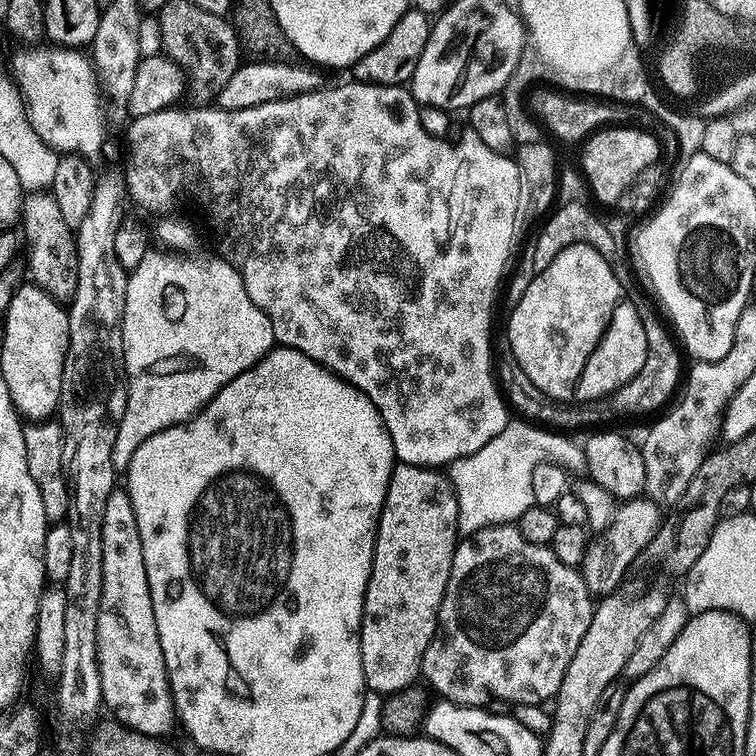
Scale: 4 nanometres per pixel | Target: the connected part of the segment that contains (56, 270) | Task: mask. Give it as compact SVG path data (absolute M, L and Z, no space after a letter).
M51 191L30 192L20 208L24 236L28 239L27 275L46 294L61 302L71 301L78 286L78 254L73 225L63 220Z

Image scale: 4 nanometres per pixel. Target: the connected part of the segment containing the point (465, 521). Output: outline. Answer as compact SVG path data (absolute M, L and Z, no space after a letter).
M516 418L509 419L502 434L494 434L494 438L490 438L482 450L474 450L474 454L447 465L446 475L456 492L461 533L471 534L495 524L519 521L523 512L536 504L530 478L534 478L534 466L538 464L558 464L569 474L587 473L584 450L579 443L559 436L564 435L559 431L532 424Z

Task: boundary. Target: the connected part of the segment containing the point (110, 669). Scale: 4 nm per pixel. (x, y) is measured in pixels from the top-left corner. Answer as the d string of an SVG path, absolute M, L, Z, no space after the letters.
M120 486L112 489L110 498L106 498L106 510L102 510L102 592L97 622L96 661L103 707L108 707L115 719L135 732L167 737L172 723L177 723L178 713L168 685L162 646L158 642L158 626L154 622L134 506L127 491Z

